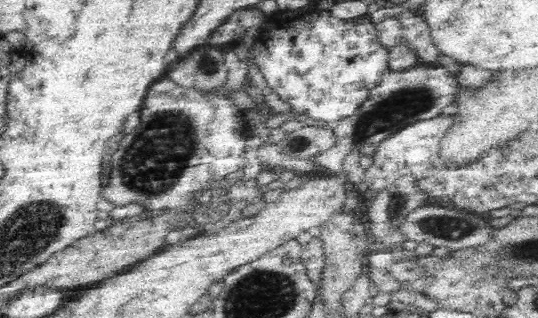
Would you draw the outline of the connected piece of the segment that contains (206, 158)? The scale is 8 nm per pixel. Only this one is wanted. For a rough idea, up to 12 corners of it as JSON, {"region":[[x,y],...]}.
{"region":[[224,53],[211,94],[149,89],[103,197],[149,211],[243,170],[230,97],[249,62]]}

